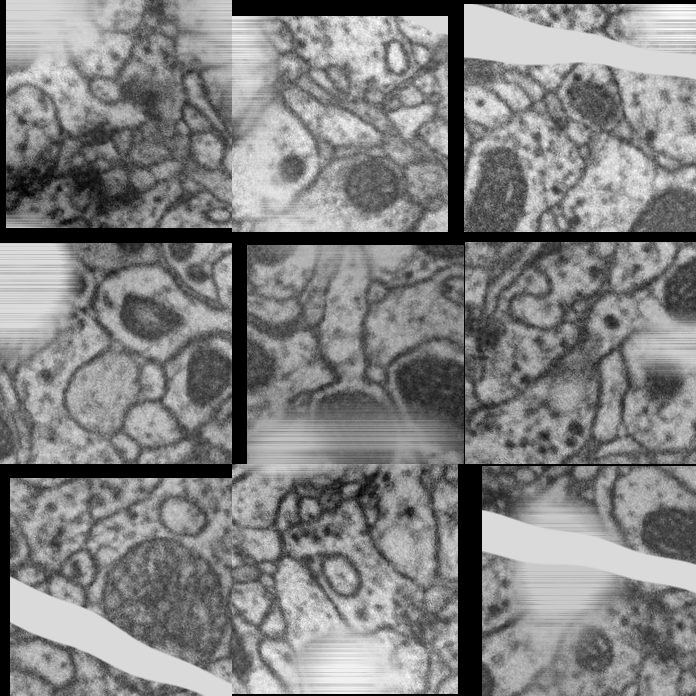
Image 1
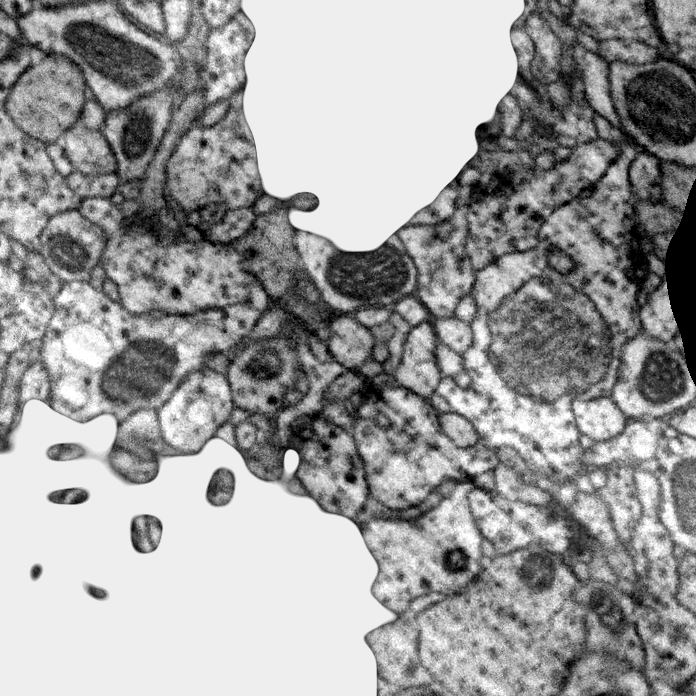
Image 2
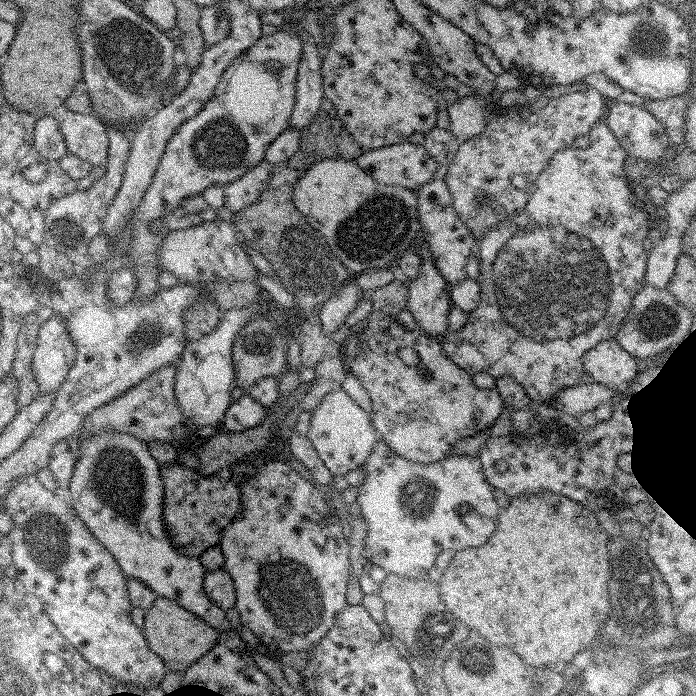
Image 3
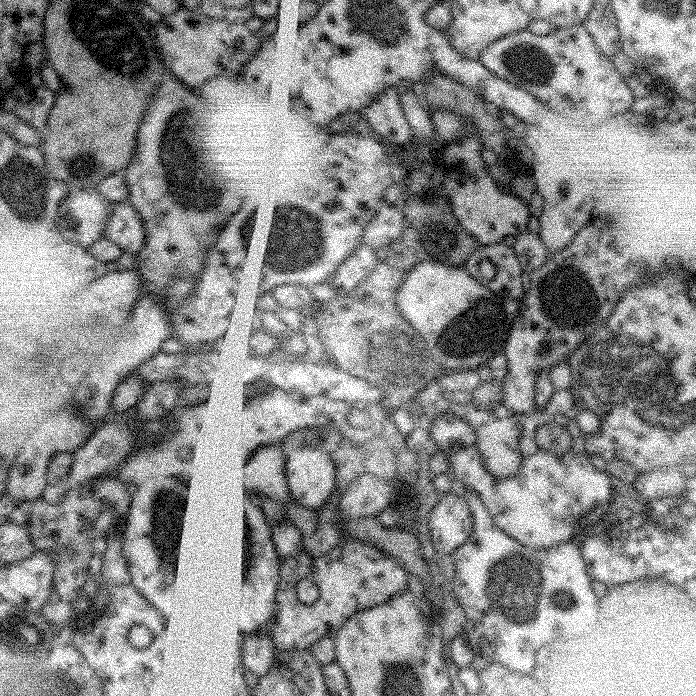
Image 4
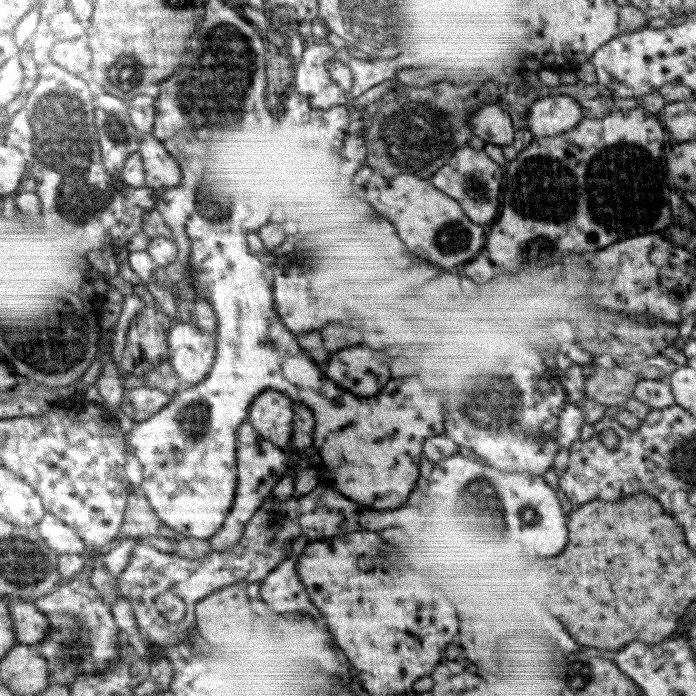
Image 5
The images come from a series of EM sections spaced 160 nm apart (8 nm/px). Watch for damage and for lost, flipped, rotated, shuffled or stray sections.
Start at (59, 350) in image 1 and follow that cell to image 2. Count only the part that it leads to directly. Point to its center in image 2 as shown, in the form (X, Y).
(2, 179)

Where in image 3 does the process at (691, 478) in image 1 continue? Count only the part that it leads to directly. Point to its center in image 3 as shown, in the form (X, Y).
(450, 241)

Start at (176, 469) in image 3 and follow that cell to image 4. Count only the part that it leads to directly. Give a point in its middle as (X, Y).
(362, 576)

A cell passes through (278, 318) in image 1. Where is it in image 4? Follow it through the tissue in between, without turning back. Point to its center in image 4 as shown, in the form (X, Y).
(63, 432)

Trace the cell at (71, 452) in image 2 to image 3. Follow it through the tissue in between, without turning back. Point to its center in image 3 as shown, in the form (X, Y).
(150, 411)

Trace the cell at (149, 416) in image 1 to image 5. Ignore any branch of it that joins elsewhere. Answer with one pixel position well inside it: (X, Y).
(162, 171)

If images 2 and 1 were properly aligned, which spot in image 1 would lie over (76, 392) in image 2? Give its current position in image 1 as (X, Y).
(396, 250)

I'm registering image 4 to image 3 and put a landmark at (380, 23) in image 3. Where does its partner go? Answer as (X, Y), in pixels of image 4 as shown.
(470, 121)

